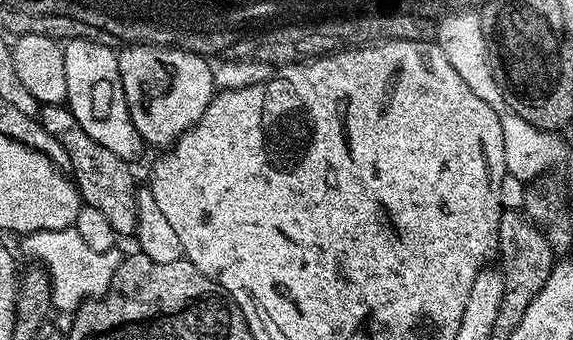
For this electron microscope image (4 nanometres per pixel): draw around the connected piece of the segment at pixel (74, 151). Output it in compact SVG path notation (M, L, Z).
M48 103L40 110L38 120L44 129L53 133L61 145L65 145L65 153L69 153L71 162L70 174L79 188L80 200L86 206L98 209L113 225L116 236L134 236L137 225L137 186L135 175L131 172L132 164L128 160L117 157L117 153L109 153L105 145L97 145L81 125L77 125L77 117L73 117L71 108L58 103Z

